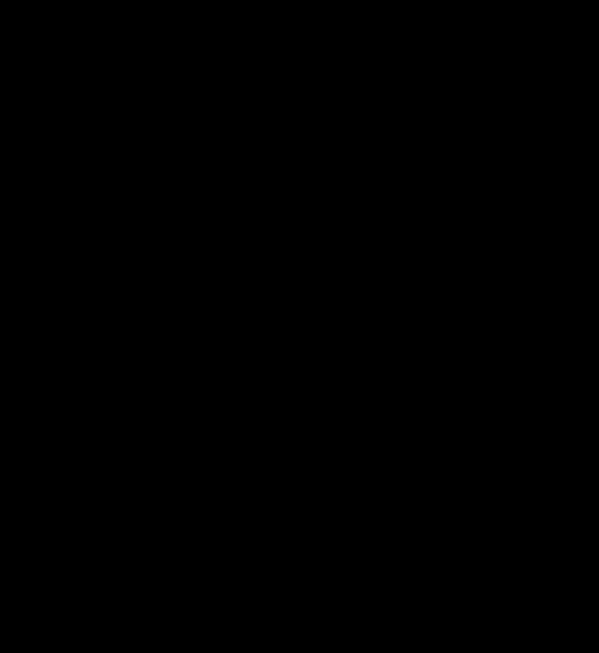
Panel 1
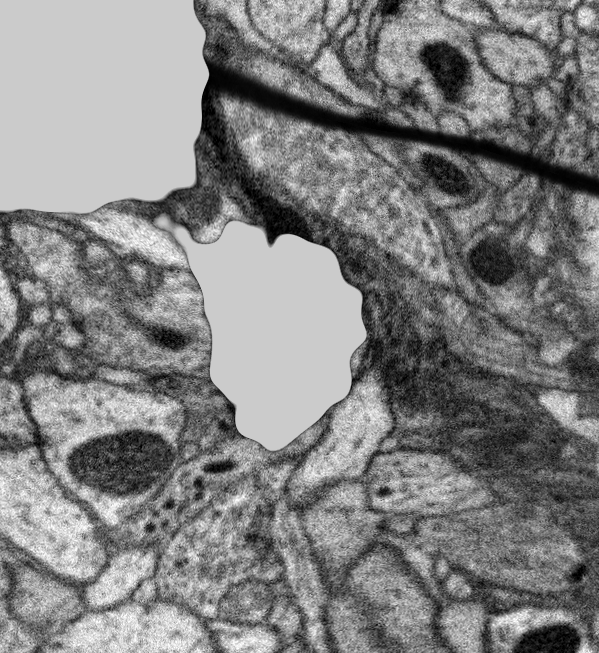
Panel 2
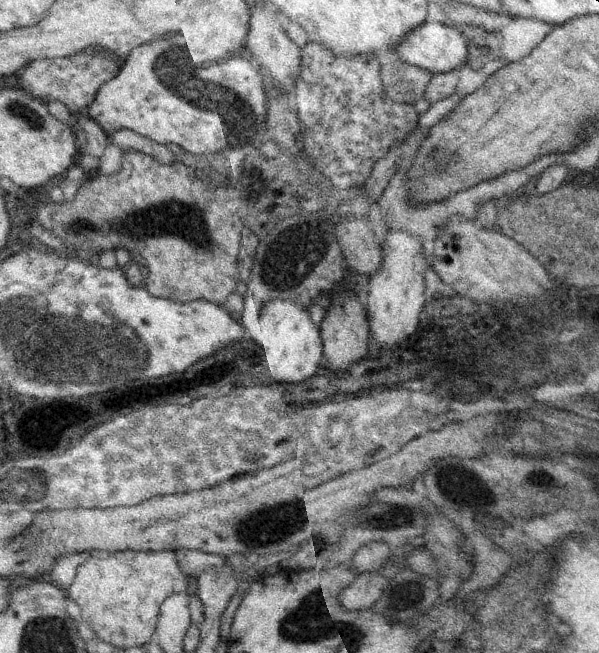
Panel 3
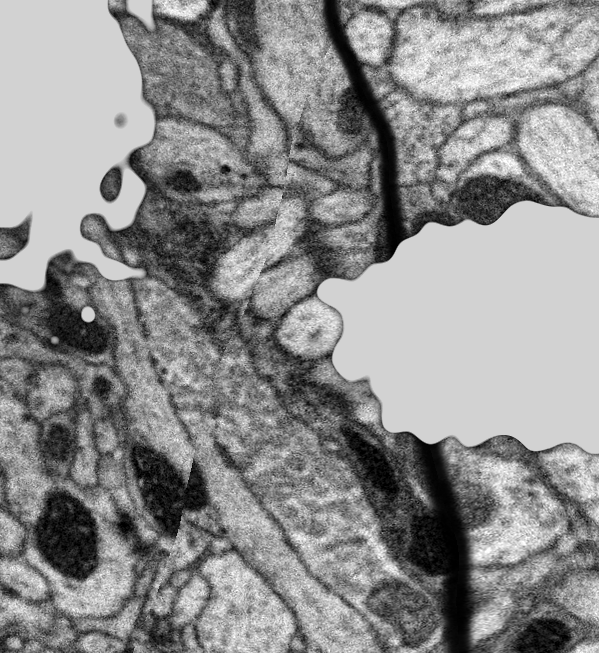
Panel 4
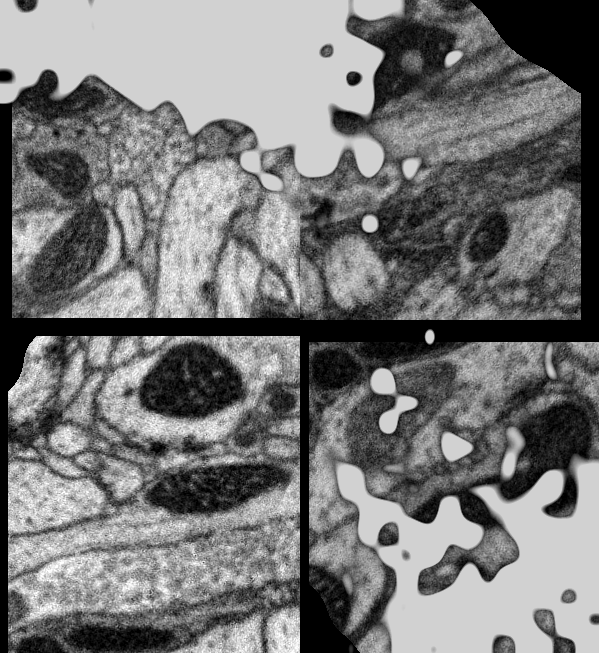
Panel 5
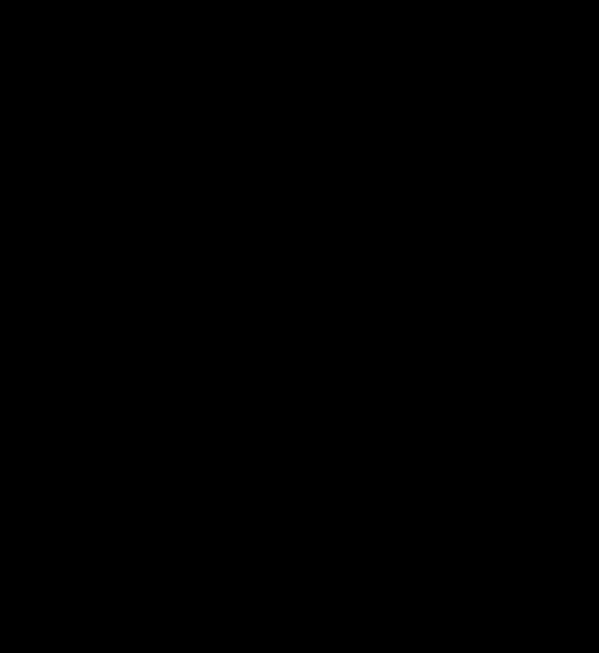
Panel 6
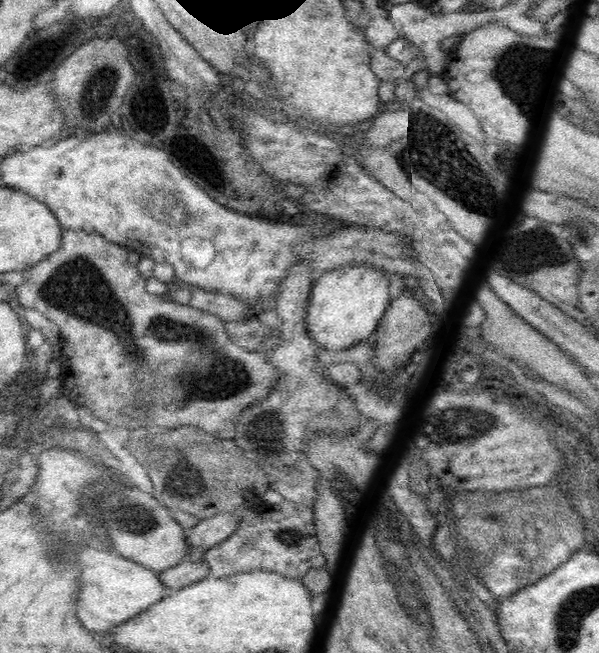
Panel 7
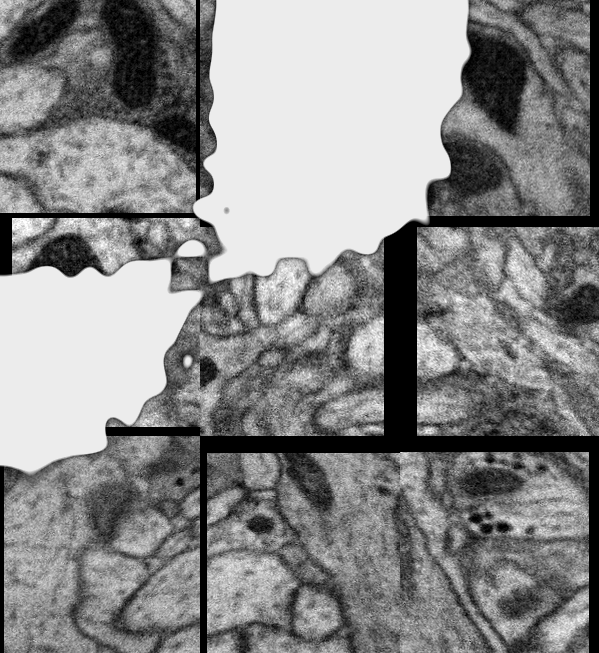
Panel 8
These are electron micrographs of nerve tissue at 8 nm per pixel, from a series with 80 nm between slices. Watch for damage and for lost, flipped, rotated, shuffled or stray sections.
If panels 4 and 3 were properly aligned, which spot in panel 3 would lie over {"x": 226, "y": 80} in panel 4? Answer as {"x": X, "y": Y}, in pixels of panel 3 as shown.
{"x": 542, "y": 196}

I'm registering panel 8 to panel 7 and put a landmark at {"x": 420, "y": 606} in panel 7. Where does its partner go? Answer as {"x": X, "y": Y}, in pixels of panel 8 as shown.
{"x": 423, "y": 607}

